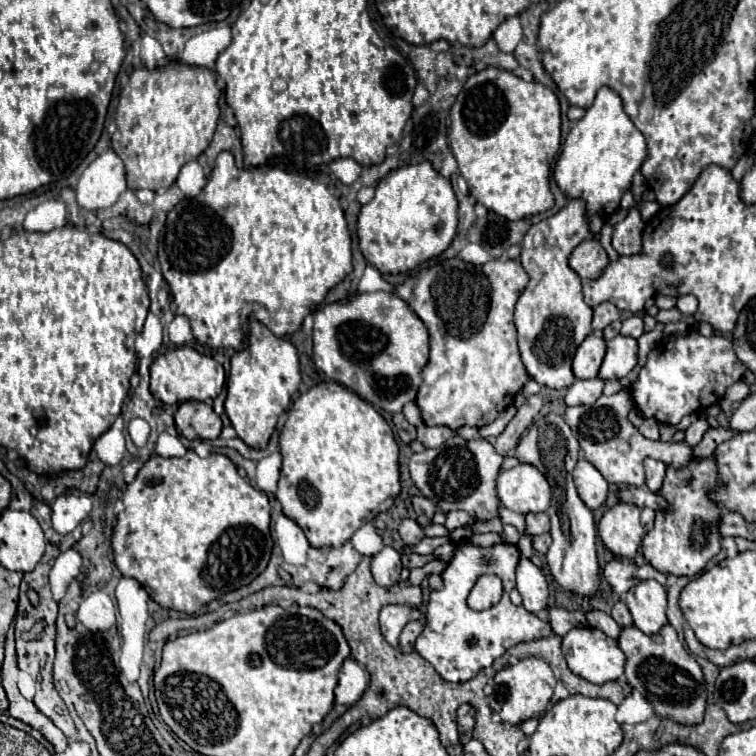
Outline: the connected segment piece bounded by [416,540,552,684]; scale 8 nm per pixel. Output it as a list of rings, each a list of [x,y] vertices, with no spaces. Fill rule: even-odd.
[[[468,540],[458,544],[454,558],[448,562],[448,568],[442,572],[444,588],[432,590],[430,594],[426,626],[416,640],[416,652],[422,658],[426,658],[446,682],[454,682],[454,684],[466,682],[474,678],[480,670],[492,666],[494,660],[500,658],[508,648],[520,642],[530,642],[552,634],[548,622],[526,612],[524,606],[514,606],[508,598],[510,590],[516,586],[518,560],[520,560],[520,550],[512,544],[500,542],[488,548],[472,546]],[[484,572],[496,574],[502,580],[504,594],[502,600],[490,610],[474,612],[466,606],[466,586],[474,586],[478,576],[482,576]]]

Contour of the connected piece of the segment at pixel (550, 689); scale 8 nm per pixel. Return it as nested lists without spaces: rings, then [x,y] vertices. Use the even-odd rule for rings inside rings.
[[[524,658],[514,666],[508,666],[504,670],[500,670],[494,676],[492,688],[494,692],[488,696],[488,704],[490,708],[500,714],[500,718],[508,724],[520,724],[524,720],[536,718],[542,712],[546,712],[548,702],[554,694],[554,686],[556,686],[556,676],[552,672],[552,668],[540,660],[540,658]]]

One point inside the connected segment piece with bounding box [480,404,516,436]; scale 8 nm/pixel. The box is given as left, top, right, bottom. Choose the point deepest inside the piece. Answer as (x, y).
(499, 424)

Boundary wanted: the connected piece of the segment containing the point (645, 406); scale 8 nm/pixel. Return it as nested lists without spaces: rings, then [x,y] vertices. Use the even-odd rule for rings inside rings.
[[[692,330],[664,342],[662,348],[648,354],[646,364],[632,384],[632,398],[644,418],[676,426],[684,416],[712,406],[712,396],[714,400],[722,398],[726,386],[742,380],[744,372],[746,366],[734,354],[730,338],[718,334],[704,338]]]

